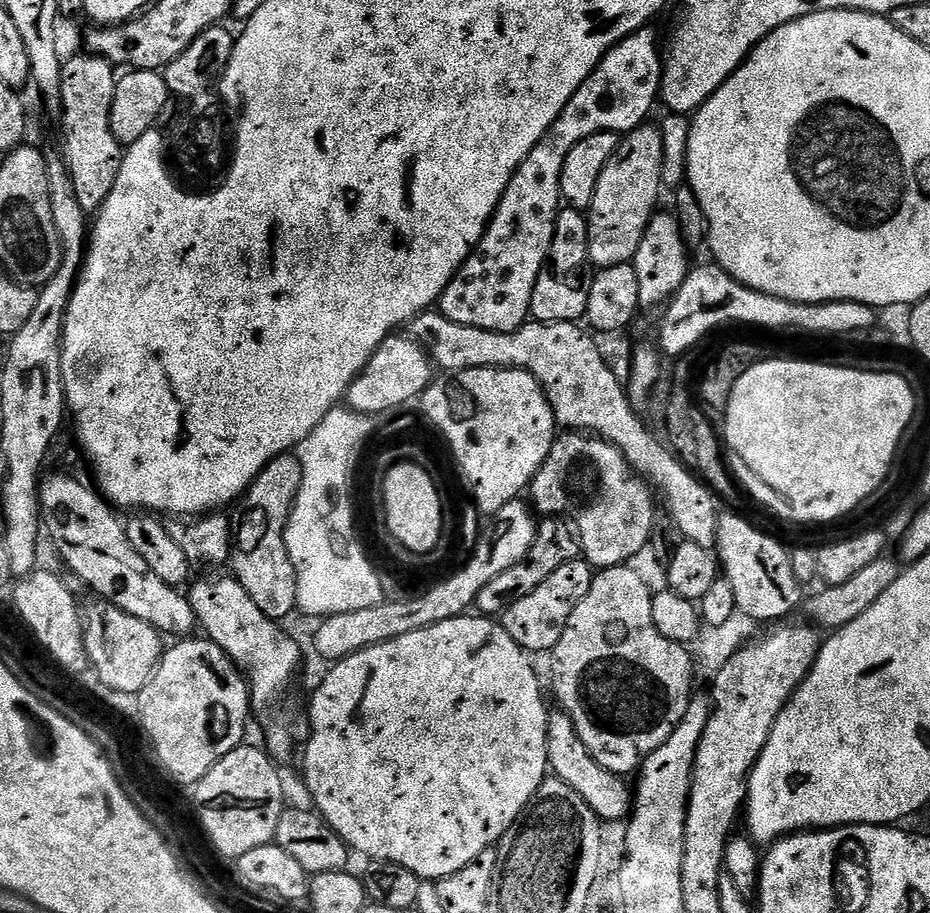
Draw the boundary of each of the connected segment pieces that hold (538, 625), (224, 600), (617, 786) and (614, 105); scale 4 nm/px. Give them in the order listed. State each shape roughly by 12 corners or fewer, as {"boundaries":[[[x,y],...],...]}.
{"boundaries":[[[566,562],[505,610],[506,634],[529,654],[551,653],[592,565]],[[235,575],[191,585],[203,635],[242,670],[266,751],[298,748],[284,703],[300,648]],[[563,710],[548,714],[548,767],[601,821],[627,821],[629,781],[582,746]],[[655,27],[613,46],[510,178],[440,295],[462,326],[529,319],[566,154],[658,104]]]}

